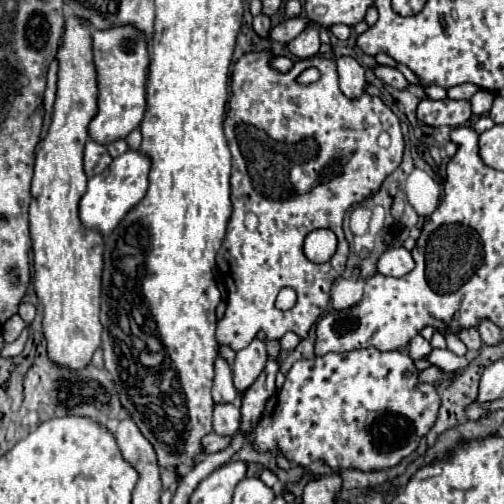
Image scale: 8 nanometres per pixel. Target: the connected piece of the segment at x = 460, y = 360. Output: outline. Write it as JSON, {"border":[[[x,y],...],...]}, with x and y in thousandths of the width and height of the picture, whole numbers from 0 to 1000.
{"border":[[[857,692],[857,700],[849,704],[849,716],[881,736],[917,736],[925,732],[925,724],[933,720],[921,704],[901,704],[889,692]]]}

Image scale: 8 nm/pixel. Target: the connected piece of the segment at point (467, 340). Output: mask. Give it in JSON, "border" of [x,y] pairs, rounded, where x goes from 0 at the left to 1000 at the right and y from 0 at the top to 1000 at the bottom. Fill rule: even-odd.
{"border":[[[921,653],[917,661],[909,661],[909,669],[921,677],[921,685],[933,692],[933,700],[952,696],[956,685],[960,685],[960,677],[956,677],[948,653]]]}

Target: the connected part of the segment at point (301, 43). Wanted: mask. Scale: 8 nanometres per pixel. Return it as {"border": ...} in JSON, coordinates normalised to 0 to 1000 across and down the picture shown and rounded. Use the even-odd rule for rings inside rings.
{"border":[[[611,54],[603,58],[583,81],[571,85],[571,97],[579,109],[587,109],[591,117],[611,117],[631,109],[635,97],[635,73],[631,73],[631,54]]]}

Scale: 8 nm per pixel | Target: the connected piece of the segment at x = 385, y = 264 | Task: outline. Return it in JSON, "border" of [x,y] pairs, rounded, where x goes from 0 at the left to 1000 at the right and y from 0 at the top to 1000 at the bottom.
{"border":[[[802,490],[770,494],[750,514],[750,542],[758,542],[758,546],[798,550],[798,546],[813,542],[817,534],[821,534],[821,514],[817,514],[813,498],[806,498]]]}

